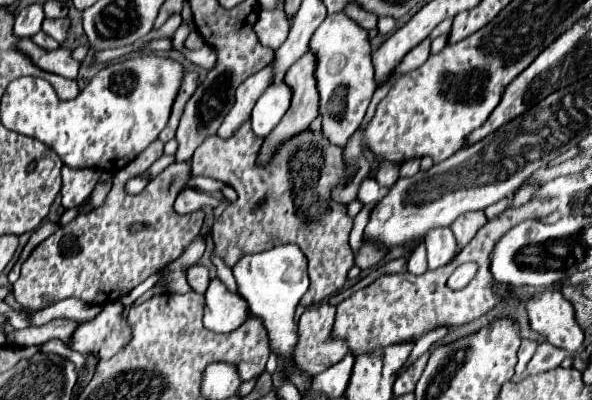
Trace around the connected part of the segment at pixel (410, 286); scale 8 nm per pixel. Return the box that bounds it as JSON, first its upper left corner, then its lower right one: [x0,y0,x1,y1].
[334,199,558,355]

